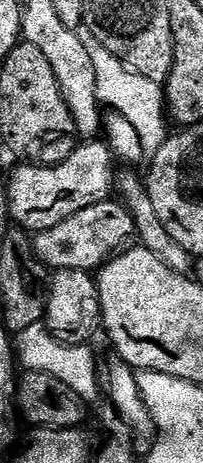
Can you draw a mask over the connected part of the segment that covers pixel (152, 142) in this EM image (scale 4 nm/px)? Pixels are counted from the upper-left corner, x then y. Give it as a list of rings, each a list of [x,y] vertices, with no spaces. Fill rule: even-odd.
[[[84,25],[77,30],[77,35],[83,43],[83,48],[90,55],[91,61],[94,62],[96,92],[101,104],[110,111],[121,113],[135,126],[147,158],[157,155],[159,148],[163,146],[169,135],[164,89],[160,83],[130,72],[113,53],[107,51],[107,48],[99,43],[91,30]]]

